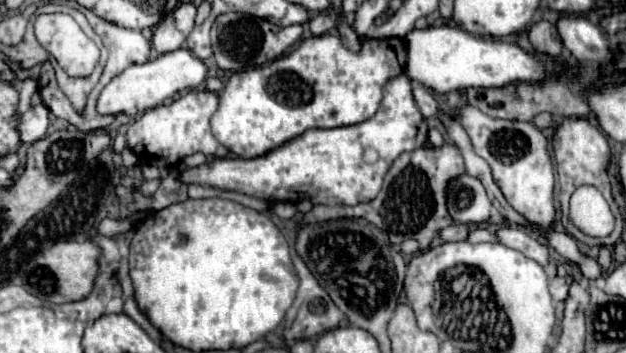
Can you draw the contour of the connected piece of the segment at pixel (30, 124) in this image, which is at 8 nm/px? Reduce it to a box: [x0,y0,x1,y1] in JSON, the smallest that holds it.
[21,105,49,143]

